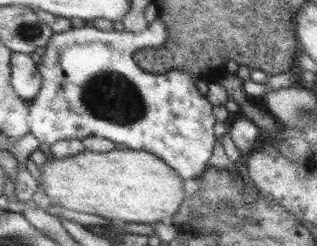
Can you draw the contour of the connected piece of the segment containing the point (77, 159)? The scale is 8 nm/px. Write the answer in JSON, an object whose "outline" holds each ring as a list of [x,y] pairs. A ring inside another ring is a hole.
{"outline":[[[84,150],[74,156],[46,160],[38,169],[42,173],[40,181],[44,194],[52,204],[120,224],[136,222],[153,225],[163,218],[172,219],[187,194],[187,181],[154,154],[146,151]]]}

